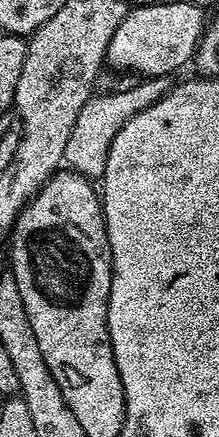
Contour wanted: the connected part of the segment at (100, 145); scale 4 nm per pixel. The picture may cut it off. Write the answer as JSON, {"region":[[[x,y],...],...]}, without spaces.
{"region":[[[173,75],[155,76],[137,81],[137,84],[115,91],[113,93],[92,94],[85,104],[73,127],[73,133],[69,135],[69,140],[65,145],[64,164],[72,171],[81,174],[91,181],[100,180],[108,162],[109,147],[112,146],[113,139],[117,132],[134,115],[152,106],[153,103],[161,100],[164,95],[171,92],[172,87],[177,83]]]}

